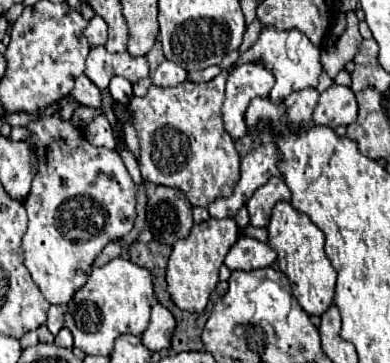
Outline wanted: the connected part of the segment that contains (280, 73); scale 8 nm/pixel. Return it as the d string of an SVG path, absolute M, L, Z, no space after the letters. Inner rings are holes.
M267 26L265 28L265 38L267 38L267 44L269 44L269 50L271 50L271 54L269 54L269 58L265 58L265 66L267 66L267 70L275 76L275 86L273 86L273 90L271 90L271 94L269 94L269 98L273 100L273 102L281 102L283 98L287 98L291 92L295 92L295 90L303 90L303 88L309 88L309 86L317 86L317 78L319 78L319 74L321 74L321 62L319 62L319 56L321 56L321 50L315 46L315 44L311 44L311 40L309 38L301 38L301 42L299 42L299 60L297 62L293 62L289 56L287 56L287 36L289 36L289 30L285 30L285 32L281 32L281 30L277 30L275 26Z

